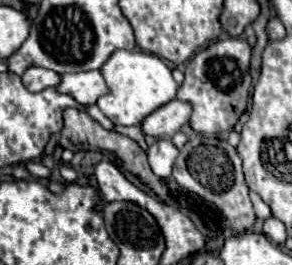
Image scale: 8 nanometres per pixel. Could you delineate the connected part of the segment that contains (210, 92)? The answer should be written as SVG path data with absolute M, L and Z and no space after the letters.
M229 37L211 43L199 51L185 69L185 81L177 91L177 97L193 103L191 127L201 135L217 135L231 131L247 107L251 89L251 47L241 37Z

